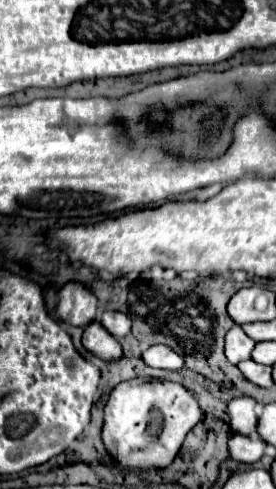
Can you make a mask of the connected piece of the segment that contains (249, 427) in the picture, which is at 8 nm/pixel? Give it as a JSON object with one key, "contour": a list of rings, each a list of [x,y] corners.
{"contour":[[[242,395],[236,397],[228,403],[228,415],[230,415],[230,431],[232,433],[248,433],[258,435],[256,427],[258,427],[258,401],[254,397]]]}

